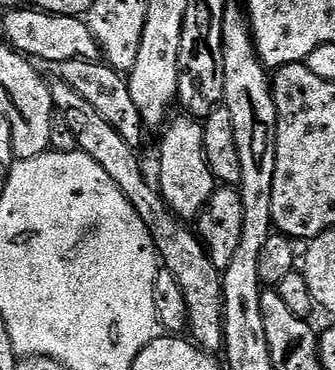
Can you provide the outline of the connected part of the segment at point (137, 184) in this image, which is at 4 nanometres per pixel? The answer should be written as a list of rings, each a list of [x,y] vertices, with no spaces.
[[[58,77],[52,78],[50,84],[56,112],[73,117],[74,126],[81,136],[78,150],[85,152],[89,157],[93,157],[93,161],[97,161],[97,165],[101,165],[101,169],[104,169],[105,173],[108,173],[109,177],[112,178],[113,183],[121,189],[126,199],[133,205],[134,211],[137,212],[141,221],[144,221],[146,228],[149,229],[160,262],[175,277],[184,295],[187,307],[187,327],[193,335],[191,336],[192,340],[208,353],[220,352],[223,348],[222,276],[213,265],[211,258],[208,257],[207,249],[203,246],[202,240],[192,228],[191,230],[186,229],[188,226],[171,213],[162,195],[152,185],[152,182],[150,185],[147,181],[143,169],[139,165],[140,152],[131,147],[129,141],[125,141],[125,137],[121,137],[121,133],[117,133],[117,129],[113,129],[113,125],[109,125],[109,121],[105,121],[105,117],[101,117],[101,113],[97,113],[97,109],[93,109],[93,105],[89,105],[89,101],[85,101],[85,97],[81,97],[81,93],[77,93],[77,89],[73,89],[65,80]]]

